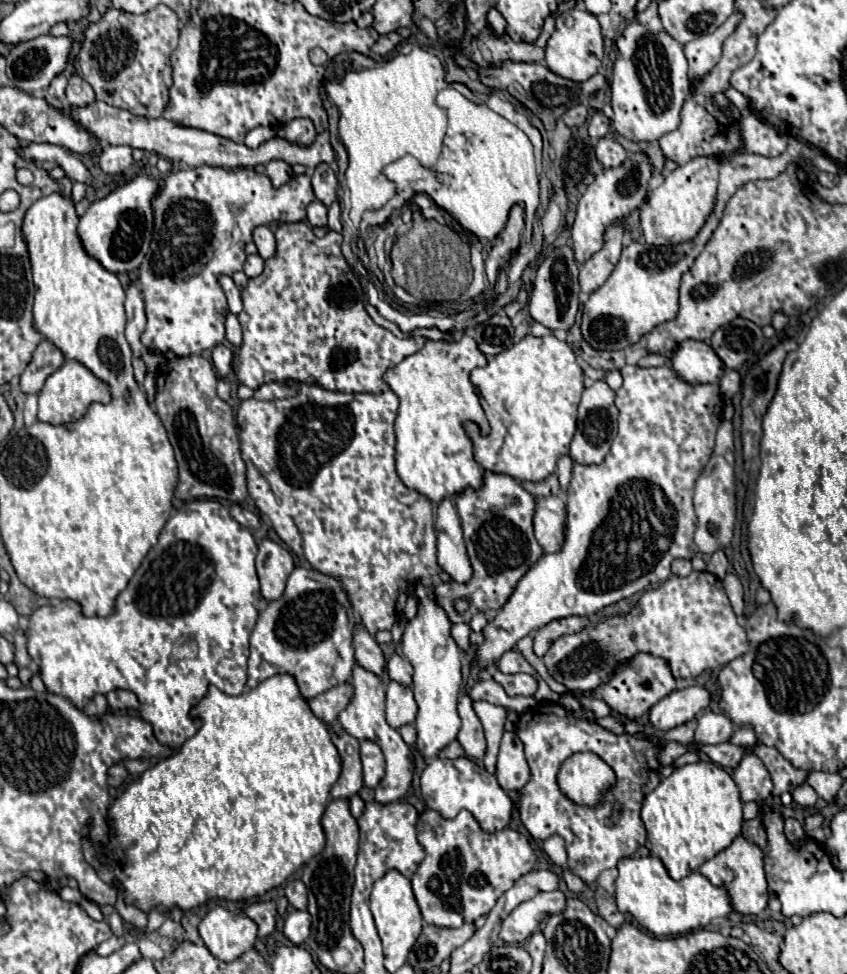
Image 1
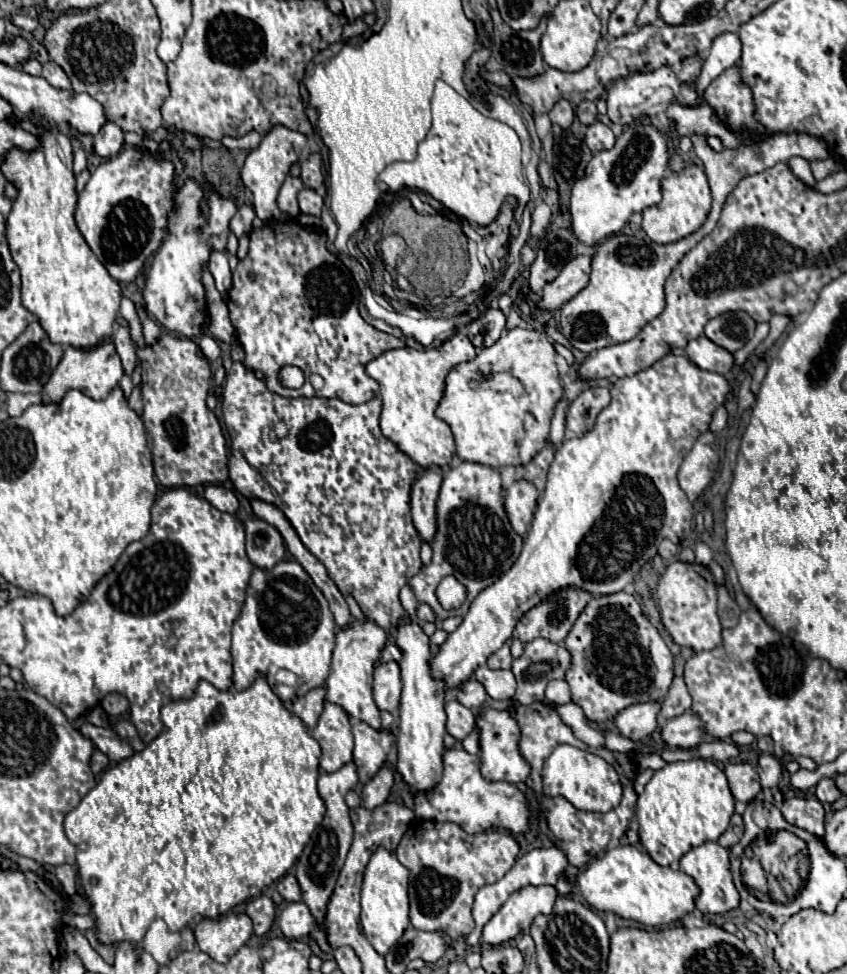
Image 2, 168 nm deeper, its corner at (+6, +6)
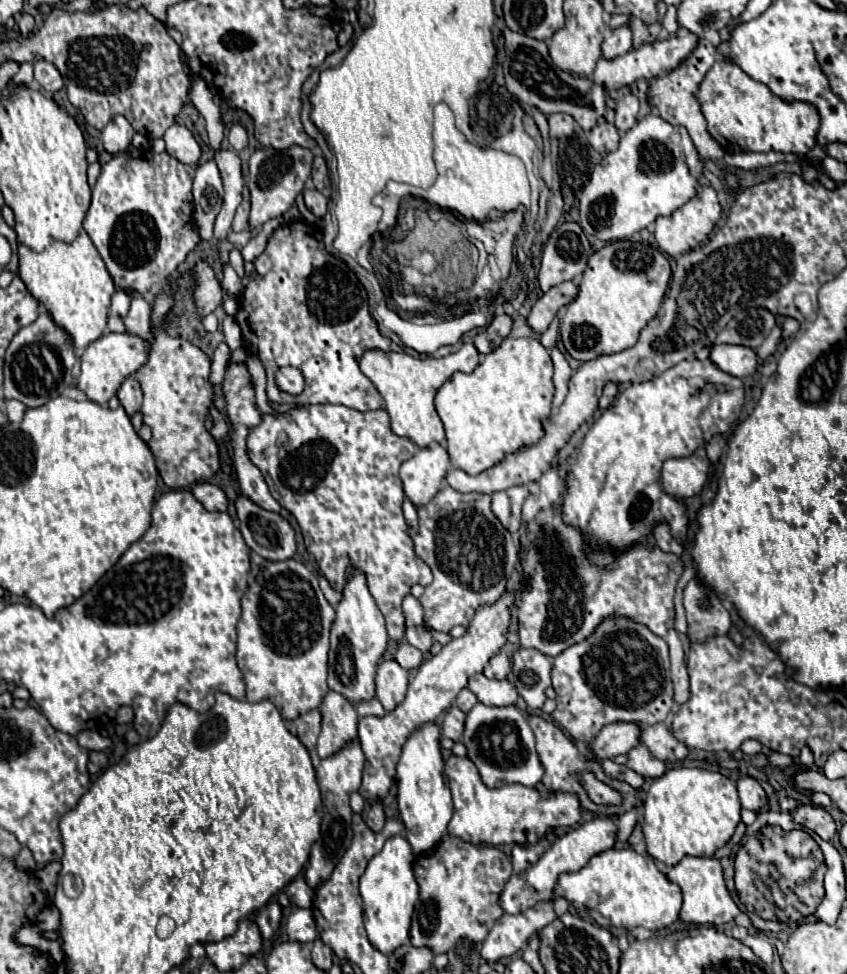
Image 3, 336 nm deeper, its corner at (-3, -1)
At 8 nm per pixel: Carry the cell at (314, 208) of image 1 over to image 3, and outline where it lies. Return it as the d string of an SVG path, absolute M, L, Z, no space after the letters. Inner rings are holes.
M305 190L303 192L303 198L305 198L305 204L307 204L307 208L315 214L315 216L319 216L319 218L323 218L325 216L325 212L327 212L327 198L319 192L319 190Z

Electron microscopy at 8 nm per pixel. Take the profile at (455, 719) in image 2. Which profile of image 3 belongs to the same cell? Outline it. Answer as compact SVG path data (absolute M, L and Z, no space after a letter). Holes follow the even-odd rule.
M451 706L443 718L443 724L441 724L441 734L451 738L453 742L457 742L461 738L461 732L463 732L463 724L465 724L465 714L457 708L457 706Z

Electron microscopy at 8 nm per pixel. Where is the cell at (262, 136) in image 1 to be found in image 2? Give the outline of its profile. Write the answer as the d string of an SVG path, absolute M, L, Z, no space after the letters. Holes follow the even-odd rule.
M250 131L250 135L242 135L242 137L224 137L222 143L228 149L246 149L246 151L250 151L250 149L258 147L260 139L262 137L258 135L258 131Z

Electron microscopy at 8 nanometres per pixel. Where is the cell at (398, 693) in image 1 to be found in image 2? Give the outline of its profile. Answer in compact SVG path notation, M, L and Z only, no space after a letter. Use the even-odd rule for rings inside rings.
M396 661L380 663L374 669L374 701L380 711L394 713L400 705L402 679Z

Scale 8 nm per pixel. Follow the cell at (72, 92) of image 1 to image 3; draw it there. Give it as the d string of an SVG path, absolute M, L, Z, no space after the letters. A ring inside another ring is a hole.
M37 60L33 64L33 70L35 70L35 80L41 84L43 90L47 92L57 92L63 88L63 78L59 74L59 70L47 62L47 60Z

